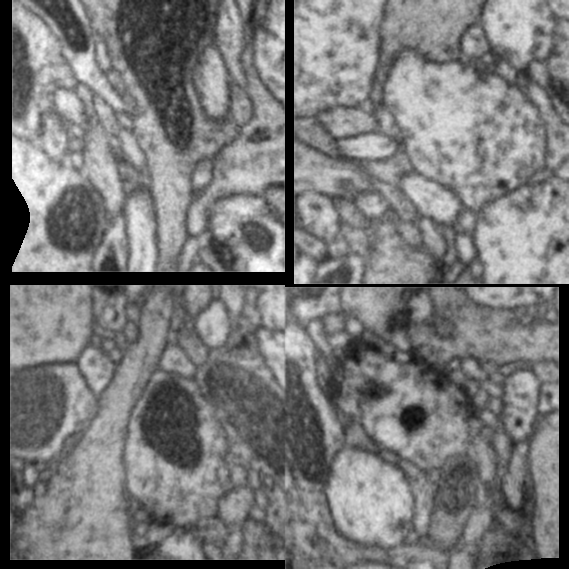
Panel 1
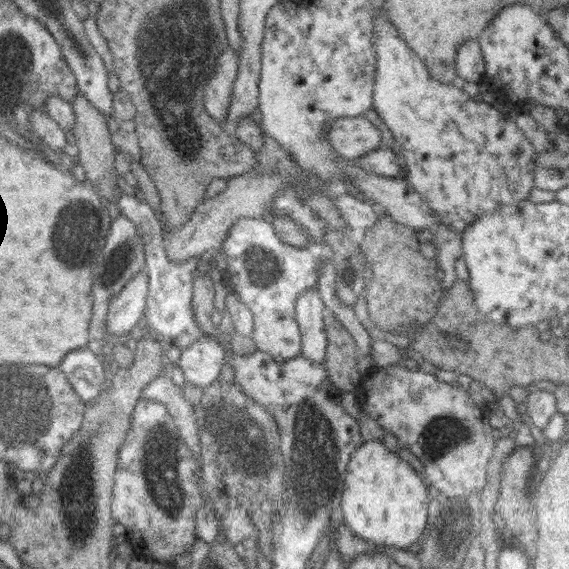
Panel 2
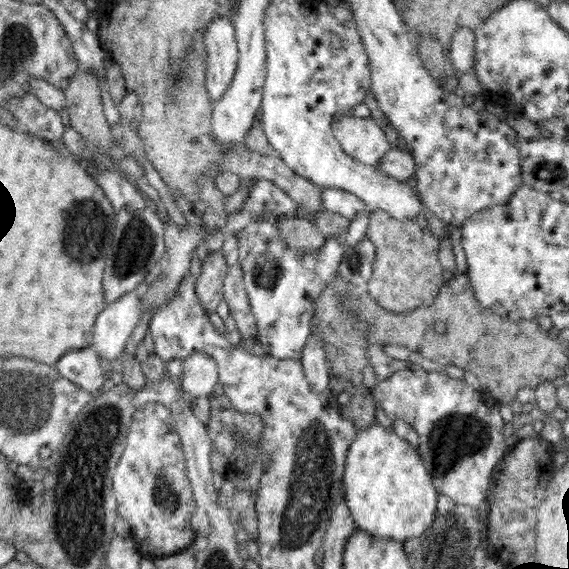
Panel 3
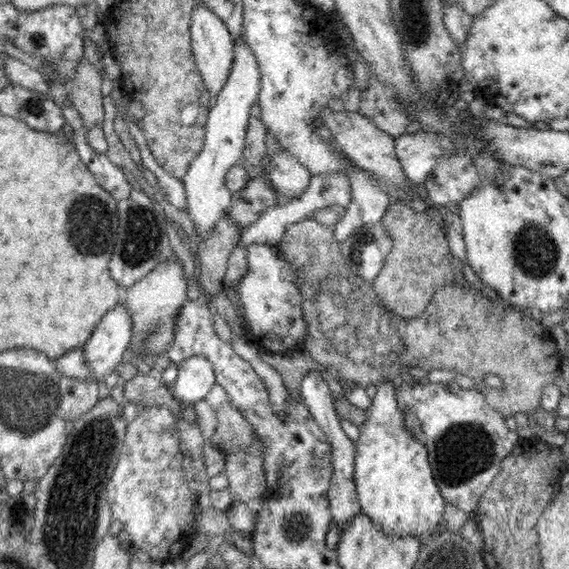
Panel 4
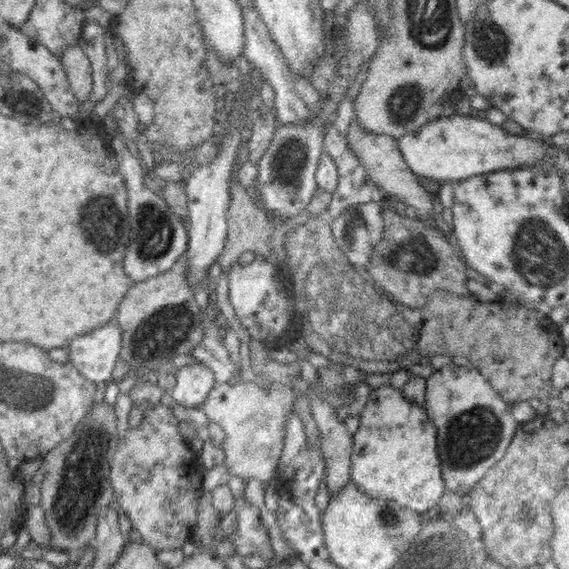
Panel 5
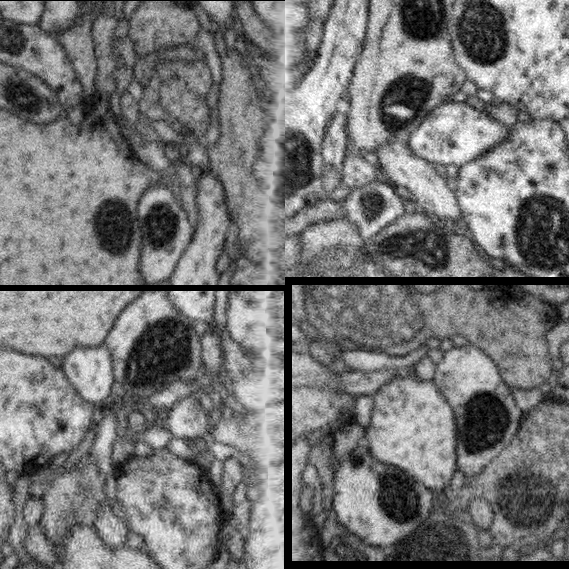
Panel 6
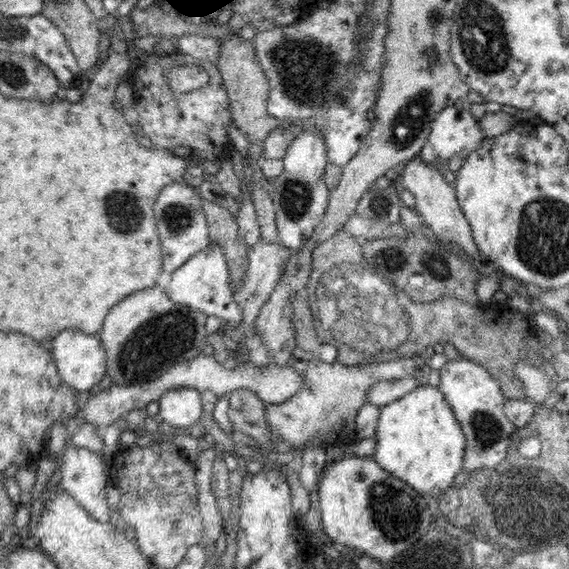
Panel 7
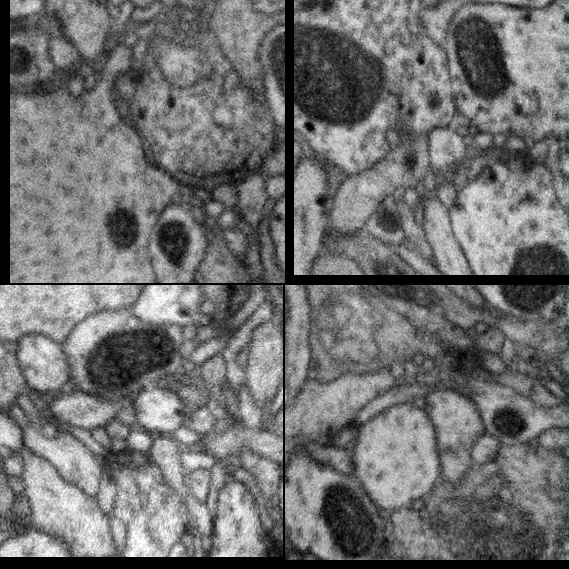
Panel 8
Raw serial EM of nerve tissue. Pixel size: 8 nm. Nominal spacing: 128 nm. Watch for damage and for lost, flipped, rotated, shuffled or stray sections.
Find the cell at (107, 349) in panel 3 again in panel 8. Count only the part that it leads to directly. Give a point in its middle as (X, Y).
(43, 365)

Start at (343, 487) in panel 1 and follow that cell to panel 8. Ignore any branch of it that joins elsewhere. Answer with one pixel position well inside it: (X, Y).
(394, 457)

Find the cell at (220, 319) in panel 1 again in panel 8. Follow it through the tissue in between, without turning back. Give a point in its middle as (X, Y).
(159, 411)

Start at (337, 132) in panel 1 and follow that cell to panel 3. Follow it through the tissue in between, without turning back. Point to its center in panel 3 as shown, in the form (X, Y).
(363, 139)

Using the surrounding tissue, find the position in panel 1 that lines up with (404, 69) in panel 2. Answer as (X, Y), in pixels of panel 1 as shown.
(406, 56)

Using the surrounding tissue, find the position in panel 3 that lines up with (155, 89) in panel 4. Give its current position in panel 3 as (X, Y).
(159, 83)

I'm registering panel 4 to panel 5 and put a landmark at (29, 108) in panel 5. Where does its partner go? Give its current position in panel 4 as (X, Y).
(35, 107)

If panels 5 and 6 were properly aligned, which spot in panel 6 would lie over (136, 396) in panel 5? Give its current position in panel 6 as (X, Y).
(137, 415)

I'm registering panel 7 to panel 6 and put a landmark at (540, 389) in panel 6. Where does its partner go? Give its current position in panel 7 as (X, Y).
(535, 405)

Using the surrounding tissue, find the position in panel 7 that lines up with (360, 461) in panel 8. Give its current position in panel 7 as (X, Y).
(396, 443)

